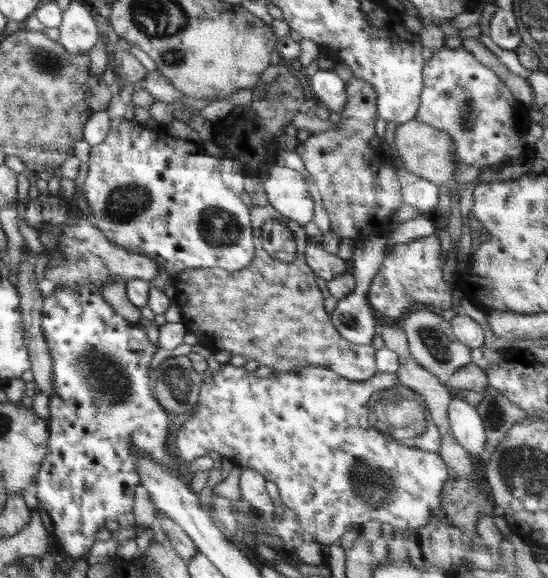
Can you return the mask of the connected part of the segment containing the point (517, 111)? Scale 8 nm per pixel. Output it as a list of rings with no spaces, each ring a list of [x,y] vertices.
[[[443,47],[425,63],[422,70],[423,82],[420,105],[414,116],[418,121],[430,124],[445,131],[454,140],[454,163],[456,164],[455,184],[474,183],[481,170],[490,170],[491,166],[503,166],[513,158],[523,157],[529,145],[525,136],[532,125],[530,107],[516,98],[504,82],[488,67],[481,64],[465,48],[451,50]]]

